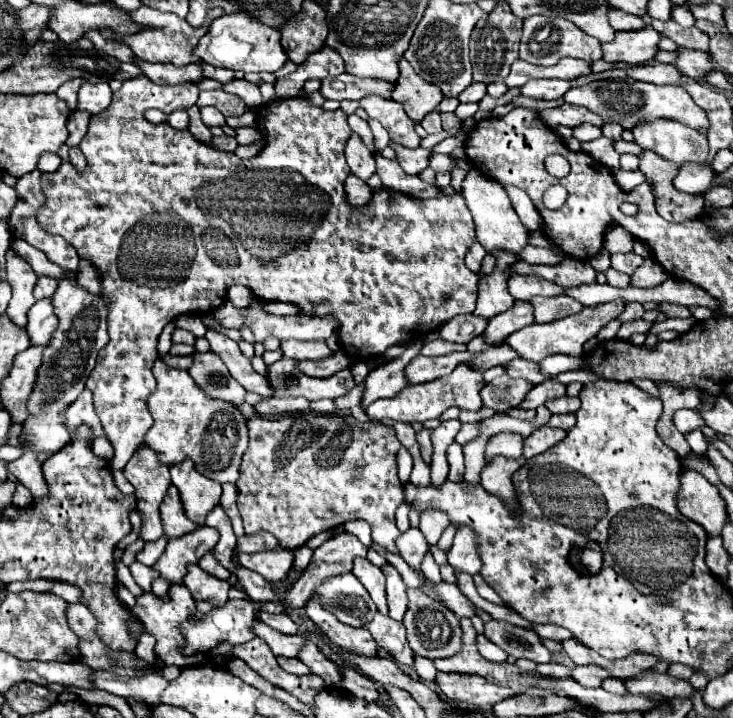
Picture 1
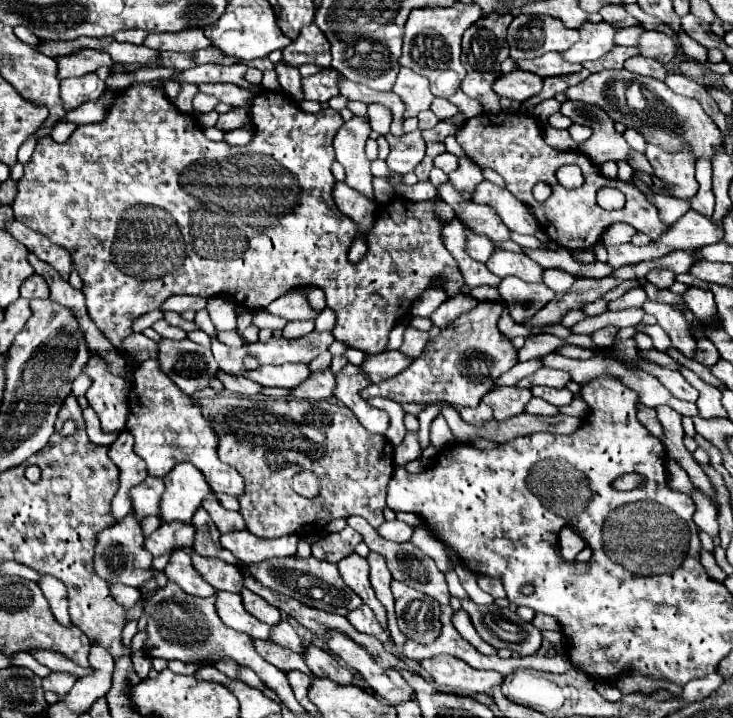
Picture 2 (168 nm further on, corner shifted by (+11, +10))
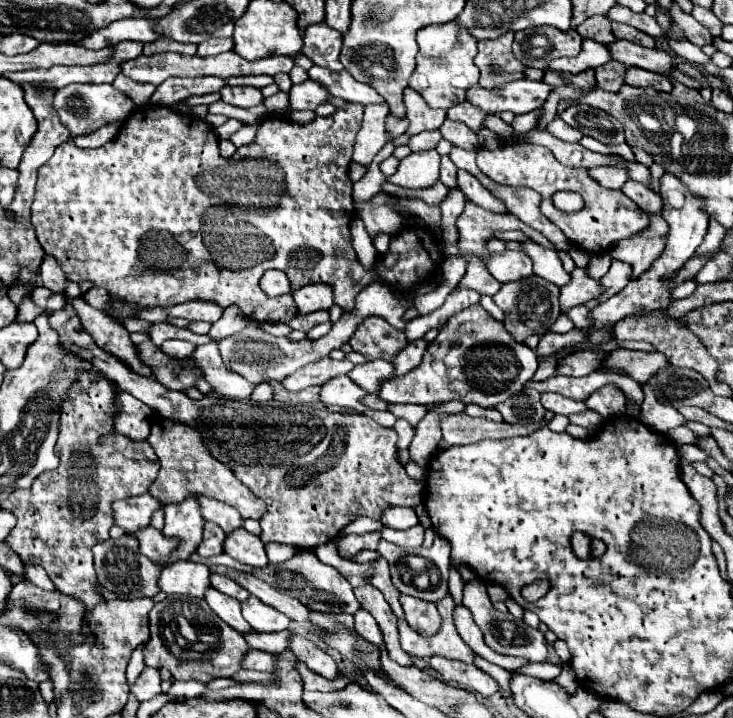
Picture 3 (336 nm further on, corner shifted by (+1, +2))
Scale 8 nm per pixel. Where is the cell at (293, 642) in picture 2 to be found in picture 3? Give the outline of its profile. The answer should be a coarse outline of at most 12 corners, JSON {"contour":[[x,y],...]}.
{"contour":[[290,631],[252,633],[252,649],[282,653]]}

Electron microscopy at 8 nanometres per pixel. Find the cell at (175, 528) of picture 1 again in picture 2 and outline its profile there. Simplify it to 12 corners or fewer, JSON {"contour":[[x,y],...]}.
{"contour":[[146,477],[132,487],[134,517],[160,515],[164,483]]}

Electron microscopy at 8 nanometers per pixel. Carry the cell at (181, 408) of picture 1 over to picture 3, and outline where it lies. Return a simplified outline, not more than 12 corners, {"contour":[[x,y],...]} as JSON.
{"contour":[[156,417],[148,443],[160,459],[150,493],[162,505],[186,493],[260,519],[258,499],[200,433]]}

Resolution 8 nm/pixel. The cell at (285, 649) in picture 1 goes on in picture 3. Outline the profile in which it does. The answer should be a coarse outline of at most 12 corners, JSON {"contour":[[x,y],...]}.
{"contour":[[212,589],[204,599],[222,621],[240,633],[254,629],[242,617],[240,601]]}

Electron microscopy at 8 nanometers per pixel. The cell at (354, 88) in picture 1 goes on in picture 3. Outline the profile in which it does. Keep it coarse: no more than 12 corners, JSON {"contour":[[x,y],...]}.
{"contour":[[312,79],[290,89],[290,109],[316,109],[330,93]]}

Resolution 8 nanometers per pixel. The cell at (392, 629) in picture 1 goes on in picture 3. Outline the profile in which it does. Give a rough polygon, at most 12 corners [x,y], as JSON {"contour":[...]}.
{"contour":[[368,611],[354,613],[354,629],[366,641],[382,645],[382,631]]}

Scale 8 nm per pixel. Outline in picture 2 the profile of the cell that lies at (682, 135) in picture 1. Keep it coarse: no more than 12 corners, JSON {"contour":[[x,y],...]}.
{"contour":[[648,143],[654,177],[670,197],[698,193],[692,153],[668,153]]}

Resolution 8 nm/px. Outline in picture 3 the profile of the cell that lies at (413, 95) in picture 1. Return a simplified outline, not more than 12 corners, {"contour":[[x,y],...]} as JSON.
{"contour":[[412,87],[404,89],[408,135],[438,129],[444,109],[430,109]]}

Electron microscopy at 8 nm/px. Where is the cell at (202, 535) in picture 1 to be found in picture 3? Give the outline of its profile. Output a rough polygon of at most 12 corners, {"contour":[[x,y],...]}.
{"contour":[[152,527],[140,529],[140,551],[154,563],[168,559],[180,545]]}

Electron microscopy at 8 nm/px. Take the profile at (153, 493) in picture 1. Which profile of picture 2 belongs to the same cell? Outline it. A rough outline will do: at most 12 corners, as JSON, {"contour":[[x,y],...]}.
{"contour":[[134,515],[96,537],[94,569],[140,589],[152,555]]}

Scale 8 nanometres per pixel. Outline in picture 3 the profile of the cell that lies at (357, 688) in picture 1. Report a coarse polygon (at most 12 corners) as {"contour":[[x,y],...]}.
{"contour":[[302,635],[290,637],[290,651],[314,673],[340,677],[336,661]]}

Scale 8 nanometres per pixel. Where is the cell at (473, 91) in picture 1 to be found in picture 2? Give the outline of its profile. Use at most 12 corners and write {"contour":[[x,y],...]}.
{"contour":[[460,89],[450,101],[466,119],[478,117],[482,107],[466,97]]}

